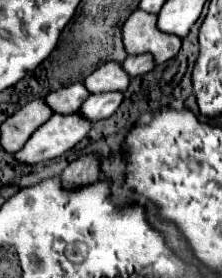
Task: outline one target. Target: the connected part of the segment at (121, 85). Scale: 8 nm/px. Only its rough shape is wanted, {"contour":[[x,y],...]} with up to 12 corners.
{"contour":[[103,63],[85,79],[91,93],[125,91],[131,77],[121,63]]}

